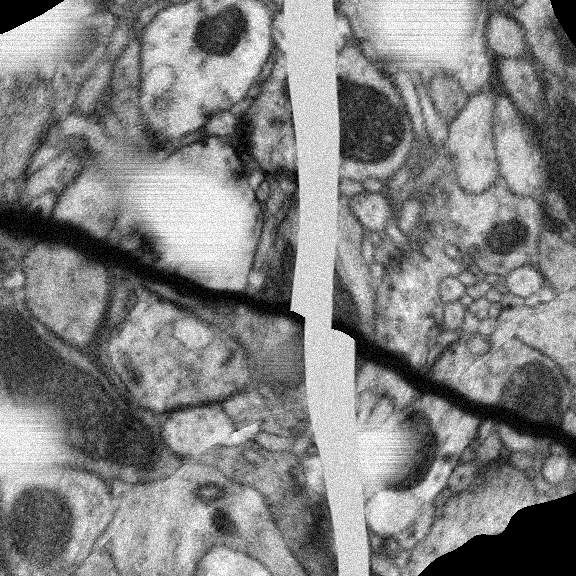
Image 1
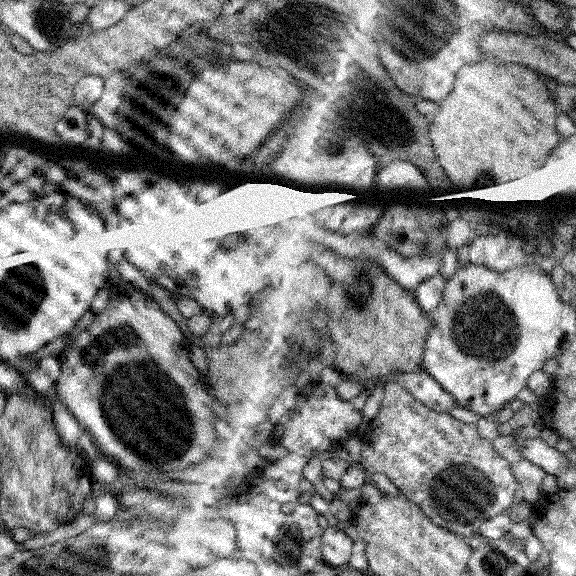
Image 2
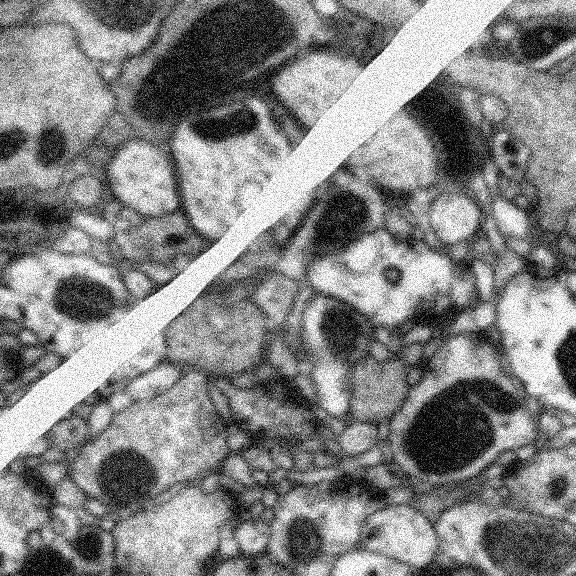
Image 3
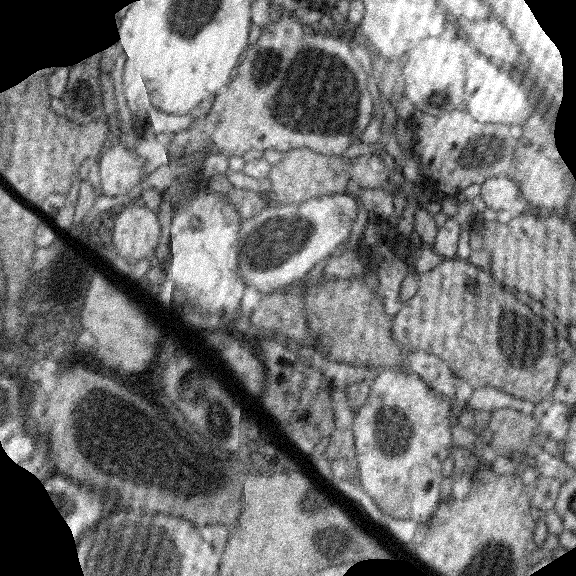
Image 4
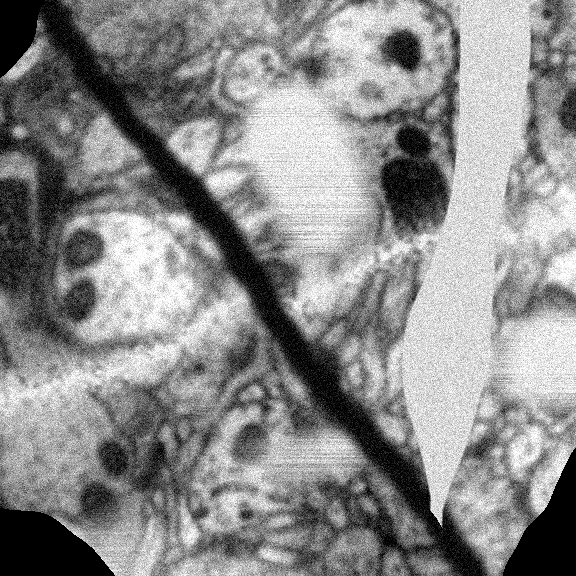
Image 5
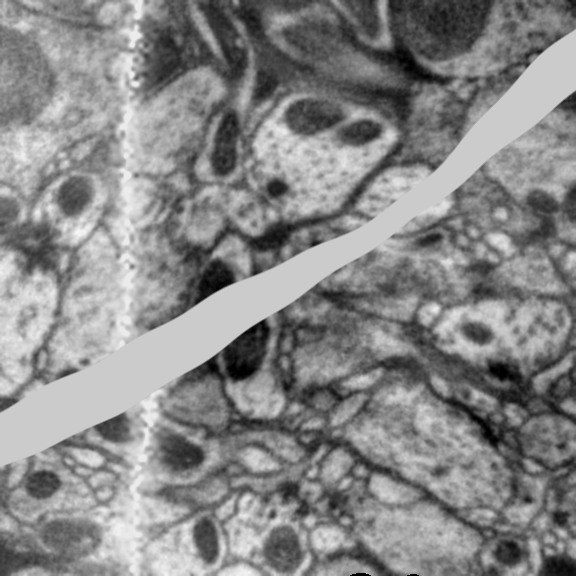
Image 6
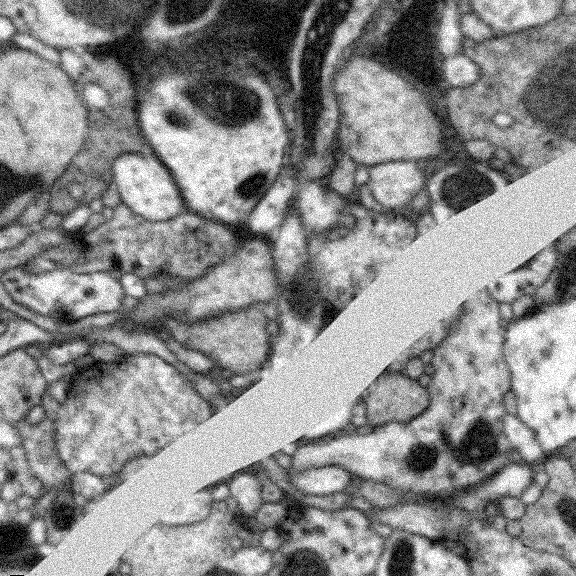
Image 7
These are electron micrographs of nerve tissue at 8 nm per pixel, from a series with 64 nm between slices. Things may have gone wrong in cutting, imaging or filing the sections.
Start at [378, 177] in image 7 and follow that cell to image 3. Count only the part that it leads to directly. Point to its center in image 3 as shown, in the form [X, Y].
[455, 218]

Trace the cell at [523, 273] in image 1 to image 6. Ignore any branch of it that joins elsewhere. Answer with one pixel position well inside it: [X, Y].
[328, 538]

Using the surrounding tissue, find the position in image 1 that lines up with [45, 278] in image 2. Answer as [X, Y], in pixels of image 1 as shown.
[218, 57]

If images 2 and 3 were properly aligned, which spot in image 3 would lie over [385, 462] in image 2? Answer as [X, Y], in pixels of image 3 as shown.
[200, 450]

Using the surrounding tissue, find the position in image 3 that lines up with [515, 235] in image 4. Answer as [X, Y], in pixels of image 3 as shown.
[201, 533]

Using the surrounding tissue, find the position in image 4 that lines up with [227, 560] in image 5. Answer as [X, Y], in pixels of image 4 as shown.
[450, 524]

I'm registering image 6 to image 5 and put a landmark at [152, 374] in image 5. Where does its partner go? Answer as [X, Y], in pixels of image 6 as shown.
[435, 213]

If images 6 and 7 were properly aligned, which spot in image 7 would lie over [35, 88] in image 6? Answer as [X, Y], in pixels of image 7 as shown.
[548, 94]

